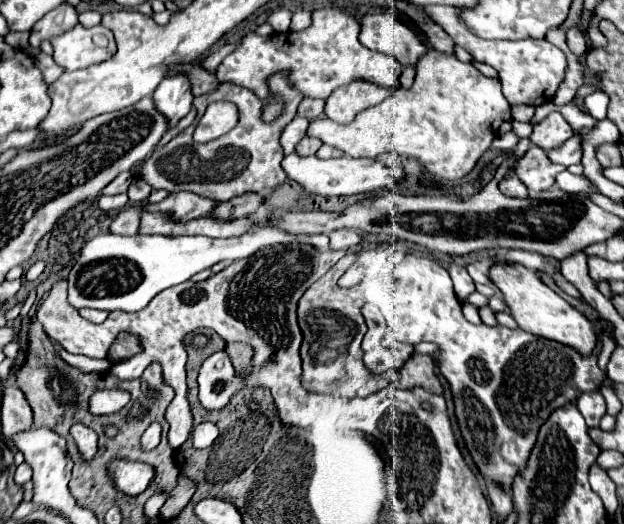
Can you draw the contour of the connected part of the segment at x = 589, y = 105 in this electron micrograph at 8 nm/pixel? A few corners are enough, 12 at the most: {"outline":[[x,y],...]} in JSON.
{"outline":[[600,90],[584,98],[584,110],[596,120],[606,118],[608,96]]}

